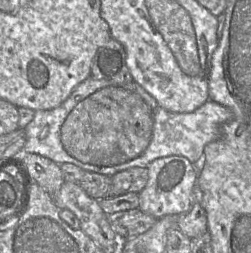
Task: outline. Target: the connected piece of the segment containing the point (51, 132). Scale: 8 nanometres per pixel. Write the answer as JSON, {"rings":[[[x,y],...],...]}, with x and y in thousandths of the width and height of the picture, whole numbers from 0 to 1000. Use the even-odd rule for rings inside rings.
{"rings":[[[355,300],[299,344],[239,419],[139,439],[127,478],[96,506],[104,561],[88,593],[183,621],[231,652],[283,644],[335,676],[442,700],[514,664],[586,660],[606,636],[665,617],[729,617],[773,648],[809,613],[817,577],[869,549],[888,498],[920,466],[912,427],[837,391],[761,447],[689,447],[645,427],[538,320],[466,336]]]}

